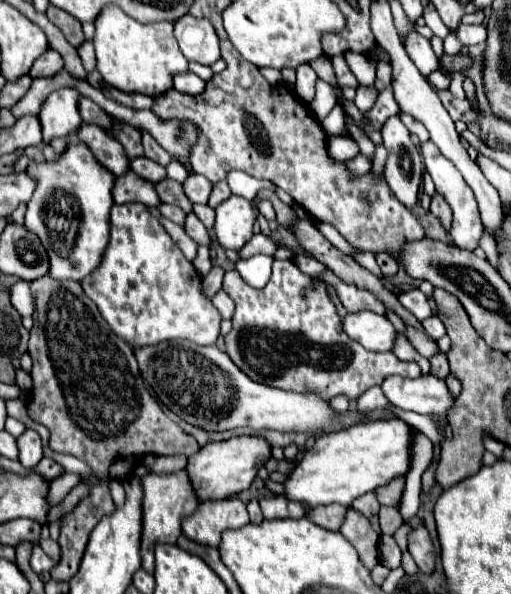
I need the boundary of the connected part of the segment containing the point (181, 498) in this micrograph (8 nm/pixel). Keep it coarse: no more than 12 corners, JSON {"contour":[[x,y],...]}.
{"contour":[[187,470],[147,474],[143,568],[157,544],[175,544],[197,506]]}

